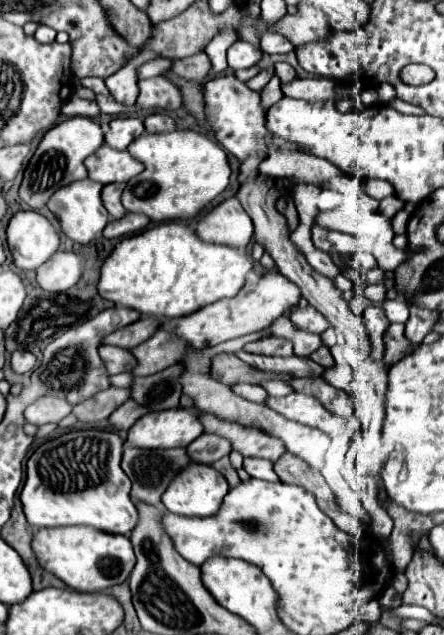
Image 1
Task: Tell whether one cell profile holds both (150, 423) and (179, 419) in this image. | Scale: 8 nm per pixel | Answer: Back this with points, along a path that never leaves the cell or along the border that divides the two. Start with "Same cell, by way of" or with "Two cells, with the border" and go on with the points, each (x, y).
Same cell, by way of (156, 429)

